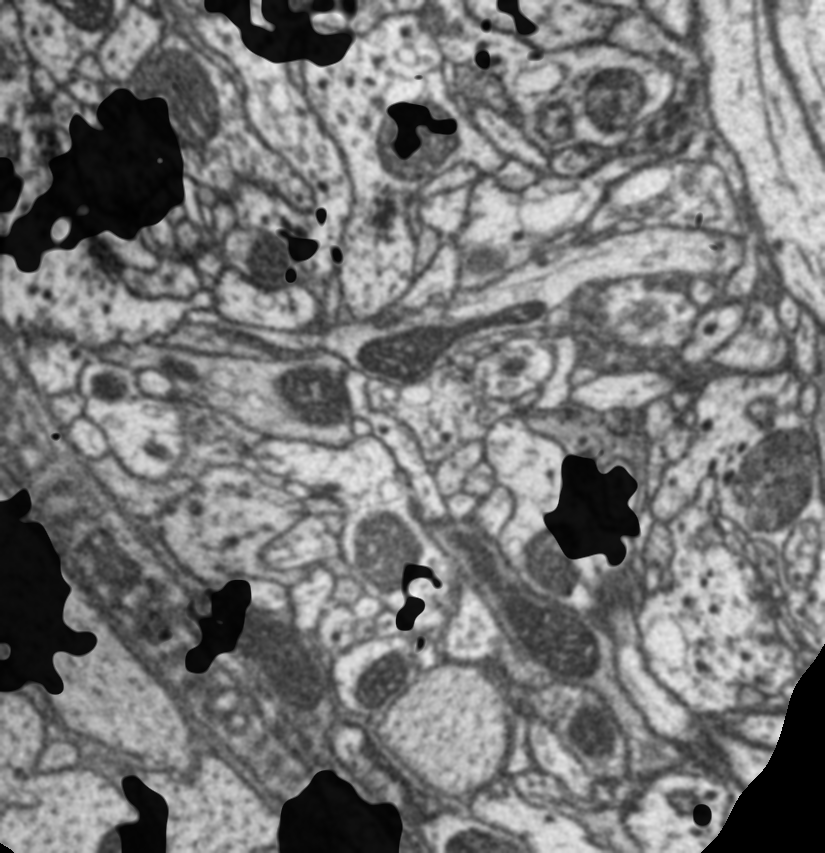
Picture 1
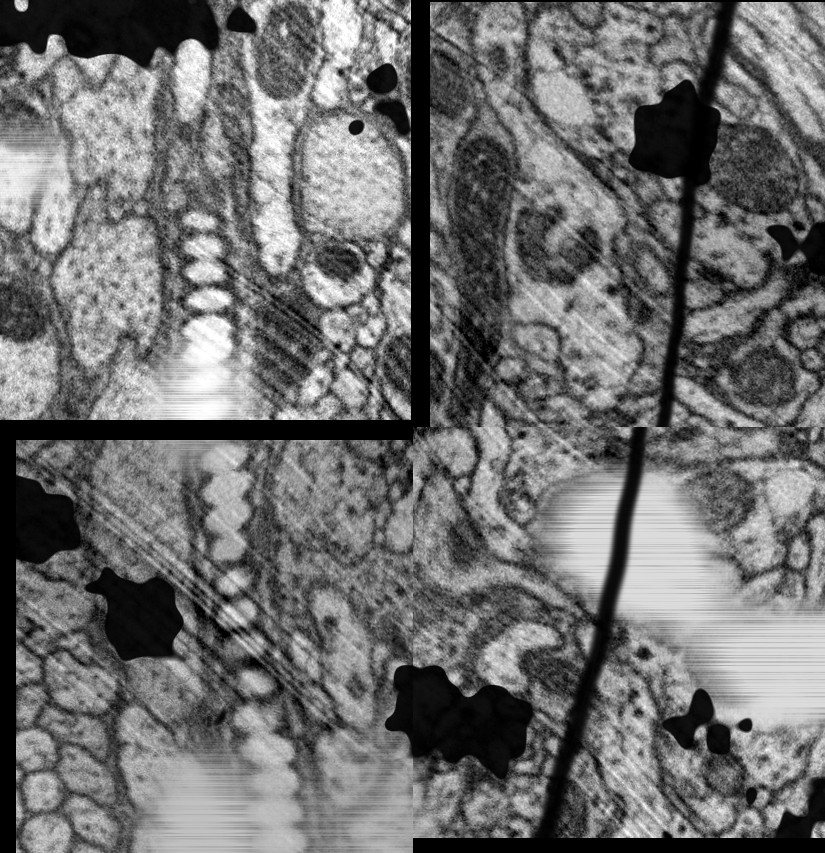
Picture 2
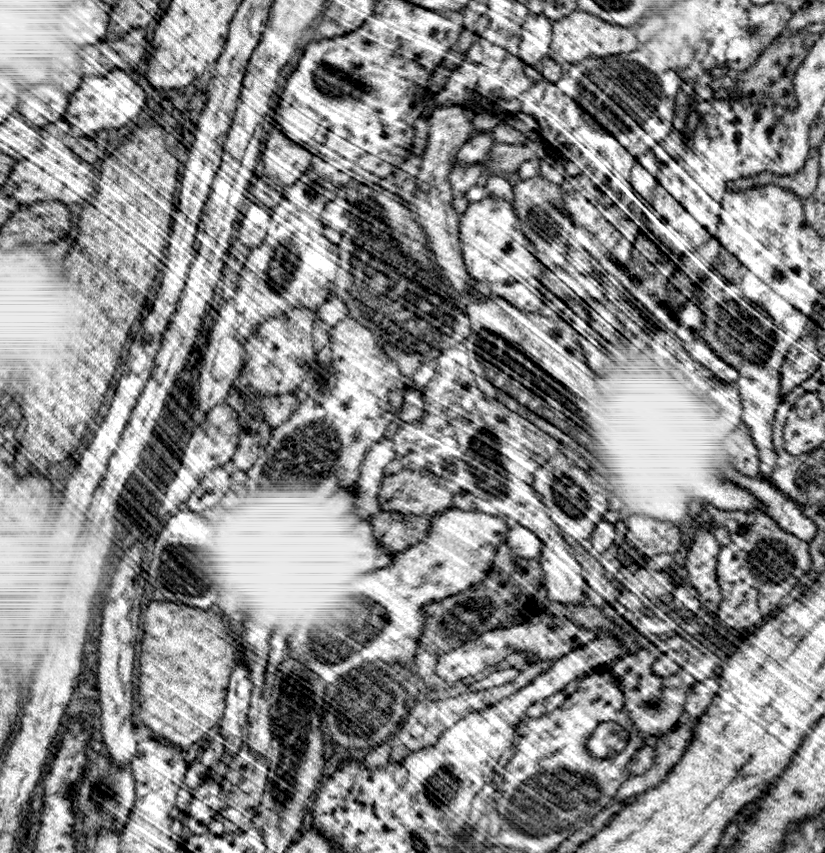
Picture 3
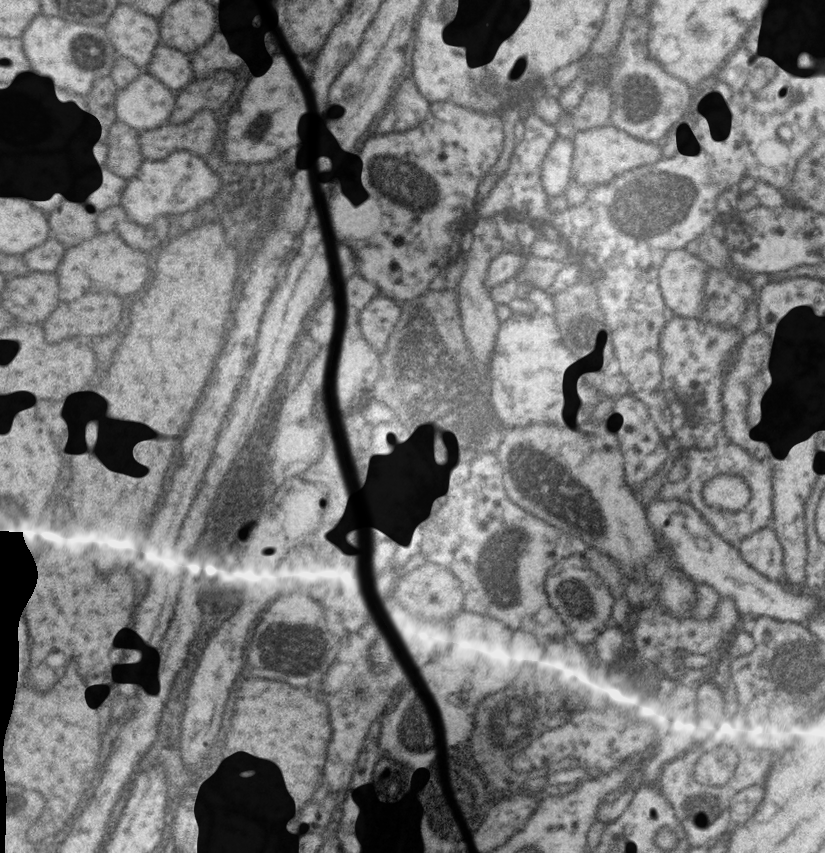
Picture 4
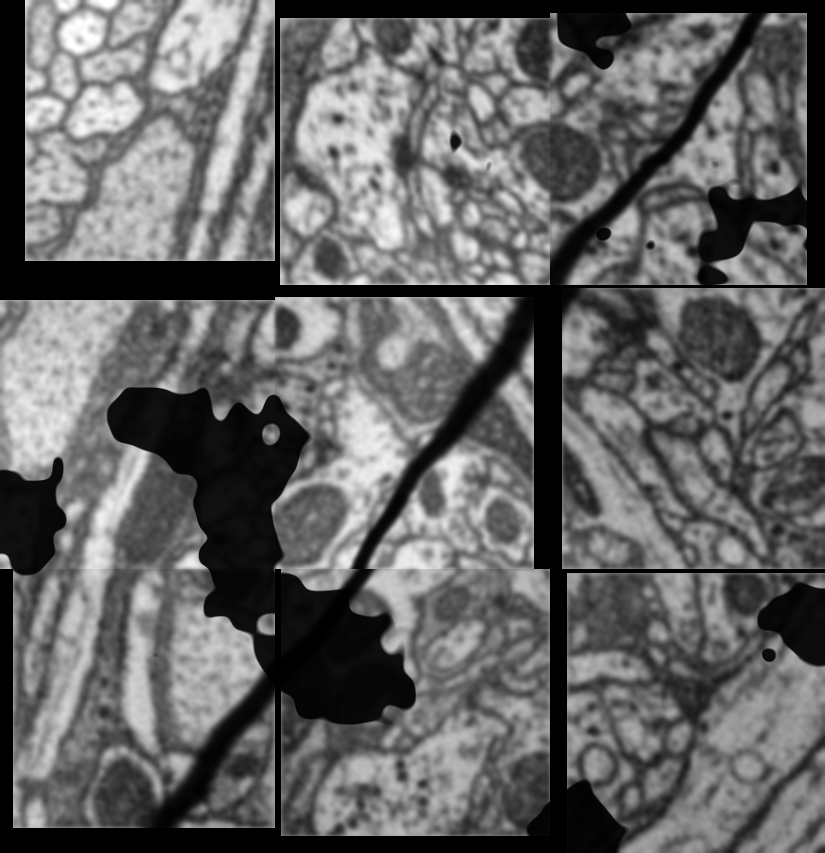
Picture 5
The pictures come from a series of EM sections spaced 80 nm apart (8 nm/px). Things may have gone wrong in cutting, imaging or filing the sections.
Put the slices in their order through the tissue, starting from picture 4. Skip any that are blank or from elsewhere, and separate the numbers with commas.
4, 3, 5, 1, 2

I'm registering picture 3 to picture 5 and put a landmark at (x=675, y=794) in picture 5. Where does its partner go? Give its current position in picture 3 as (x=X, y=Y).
(x=691, y=750)

